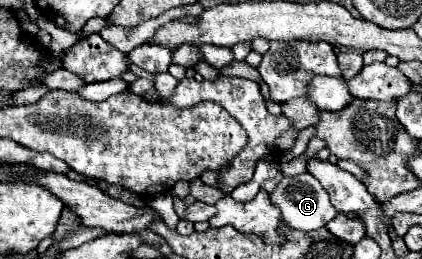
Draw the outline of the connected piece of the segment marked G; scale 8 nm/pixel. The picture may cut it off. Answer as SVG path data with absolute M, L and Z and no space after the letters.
M309 172L291 180L283 180L277 198L287 216L283 220L287 220L291 228L303 232L317 230L337 216L337 210L329 202L327 190L323 190L319 180L313 178Z

